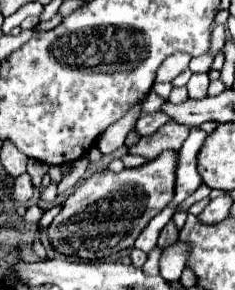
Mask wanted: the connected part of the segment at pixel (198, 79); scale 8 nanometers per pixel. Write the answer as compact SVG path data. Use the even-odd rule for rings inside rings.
M194 73L194 75L190 77L188 85L186 85L188 97L190 97L190 99L202 99L202 97L206 97L208 83L210 83L208 73Z

